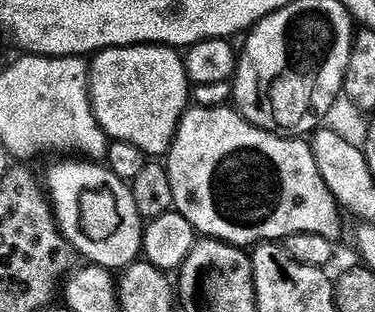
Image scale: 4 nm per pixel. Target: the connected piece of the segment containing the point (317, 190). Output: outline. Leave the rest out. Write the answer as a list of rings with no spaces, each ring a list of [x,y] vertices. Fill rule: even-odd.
[[[191,107],[182,118],[182,127],[175,139],[173,147],[168,153],[168,171],[170,173],[170,185],[174,191],[173,207],[182,216],[188,218],[188,222],[194,227],[199,237],[211,240],[220,240],[226,244],[239,246],[257,246],[267,242],[285,242],[292,235],[323,235],[333,242],[340,241],[342,236],[342,216],[340,205],[334,195],[328,190],[324,178],[318,169],[318,163],[314,157],[314,149],[305,139],[291,138],[286,134],[267,127],[261,127],[253,119],[245,120],[234,108],[197,108]]]

